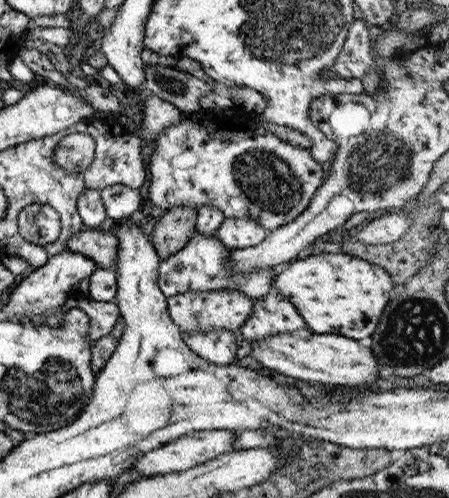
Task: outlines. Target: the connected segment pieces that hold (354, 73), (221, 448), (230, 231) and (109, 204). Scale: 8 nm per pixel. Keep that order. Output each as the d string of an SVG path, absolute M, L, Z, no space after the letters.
M355 18L338 58L335 58L331 68L325 70L323 75L326 78L364 78L375 69L374 53L370 48L372 43L366 22Z
M198 430L191 434L180 436L178 437L178 440L167 442L160 448L155 448L154 450L139 456L138 460L134 461L134 465L130 465L130 470L135 469L138 473L141 473L143 477L183 472L186 471L186 469L198 466L198 464L205 464L214 458L218 458L221 454L234 451L234 441L235 434L233 431Z
M228 218L214 235L230 250L257 246L266 239L267 233L268 231L252 220Z
M122 184L108 186L98 192L102 197L107 217L114 220L130 218L142 204L140 190L132 190Z

